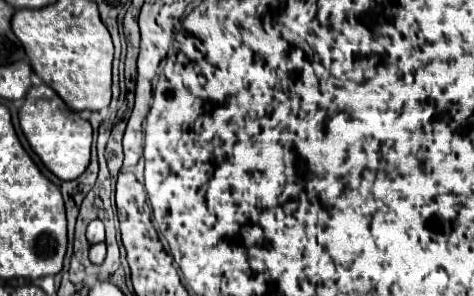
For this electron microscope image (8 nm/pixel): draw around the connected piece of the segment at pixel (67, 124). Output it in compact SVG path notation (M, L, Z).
M45 83L31 87L25 95L25 103L19 109L19 125L31 145L31 149L39 155L45 167L59 177L61 181L77 179L85 167L89 165L91 155L91 125L87 119L81 119L75 111L71 111L63 99Z

